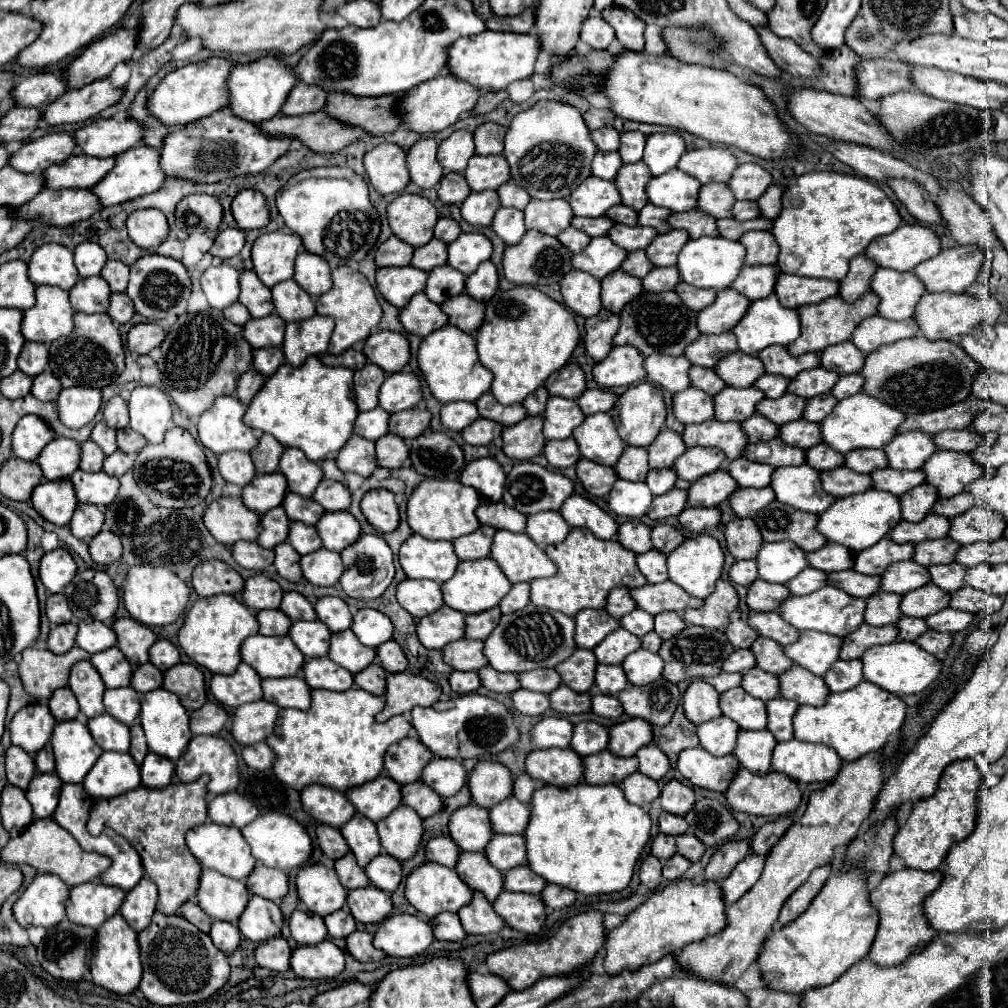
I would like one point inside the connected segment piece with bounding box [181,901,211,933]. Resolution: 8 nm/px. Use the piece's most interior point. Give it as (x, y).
(191, 911)

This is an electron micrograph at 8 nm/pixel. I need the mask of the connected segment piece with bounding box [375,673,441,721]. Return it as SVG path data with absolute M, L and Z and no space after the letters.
M391 673L387 675L385 709L375 717L377 721L387 721L393 715L411 711L413 707L429 707L439 701L441 687L425 677L413 673Z

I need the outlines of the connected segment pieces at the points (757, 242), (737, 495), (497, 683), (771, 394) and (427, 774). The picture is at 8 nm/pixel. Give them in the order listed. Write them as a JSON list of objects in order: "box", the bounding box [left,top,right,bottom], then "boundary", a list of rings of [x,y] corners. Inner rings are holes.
[{"box":[739,231,779,265],"boundary":[[[749,231],[739,239],[747,247],[747,265],[773,265],[777,263],[779,247],[777,241],[773,239],[771,231]],[[773,249],[775,249],[775,259],[773,259]]]},{"box":[729,487,775,517],"boundary":[[[765,487],[765,489],[737,489],[731,495],[729,503],[731,503],[731,509],[735,511],[737,517],[755,517],[757,511],[767,507],[773,499],[775,499],[775,495],[773,495],[771,487]]]},{"box":[479,667,521,693],"boundary":[[[493,667],[479,669],[479,677],[481,677],[481,683],[495,693],[513,693],[521,687],[515,673],[499,673]]]},{"box":[755,373,791,399],"boundary":[[[765,373],[761,379],[757,379],[755,387],[761,389],[765,393],[765,397],[779,399],[779,397],[785,395],[789,383],[791,383],[791,379],[787,379],[783,375],[769,375],[769,373]]]},{"box":[423,757,467,797],"boundary":[[[435,757],[423,769],[423,783],[433,787],[441,797],[455,795],[463,785],[467,785],[467,769],[463,763],[455,759],[441,759]]]}]

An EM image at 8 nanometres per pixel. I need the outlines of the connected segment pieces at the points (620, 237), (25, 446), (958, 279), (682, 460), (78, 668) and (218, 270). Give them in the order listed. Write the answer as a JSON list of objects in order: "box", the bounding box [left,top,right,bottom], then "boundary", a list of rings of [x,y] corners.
[{"box":[609,225,657,251],"boundary":[[[615,225],[609,231],[609,237],[619,245],[625,247],[627,251],[637,251],[637,249],[647,249],[647,245],[657,237],[657,231],[651,227],[629,227],[629,225]]]},{"box":[13,415,53,461],"boundary":[[[25,415],[13,431],[13,453],[19,459],[35,461],[41,449],[53,441],[53,429],[37,415]]]},{"box":[913,245,987,293],"boundary":[[[957,245],[957,247],[945,249],[937,257],[927,259],[925,263],[921,263],[913,269],[913,273],[925,283],[929,293],[937,293],[937,291],[963,293],[985,271],[987,271],[987,257],[981,251],[981,247],[977,247],[977,245]]]},{"box":[673,447,725,481],"boundary":[[[693,447],[687,449],[673,465],[677,475],[685,481],[697,481],[703,475],[717,471],[725,461],[725,455],[713,447]]]},{"box":[69,661,105,719],"boundary":[[[79,661],[77,665],[73,665],[69,687],[75,693],[79,707],[87,719],[97,717],[105,711],[103,707],[105,683],[101,683],[101,677],[97,675],[97,671],[93,671],[93,665],[89,661]]]},{"box":[201,263,239,309],"boundary":[[[227,263],[209,267],[201,277],[201,287],[211,307],[225,309],[239,301],[239,271]]]}]

